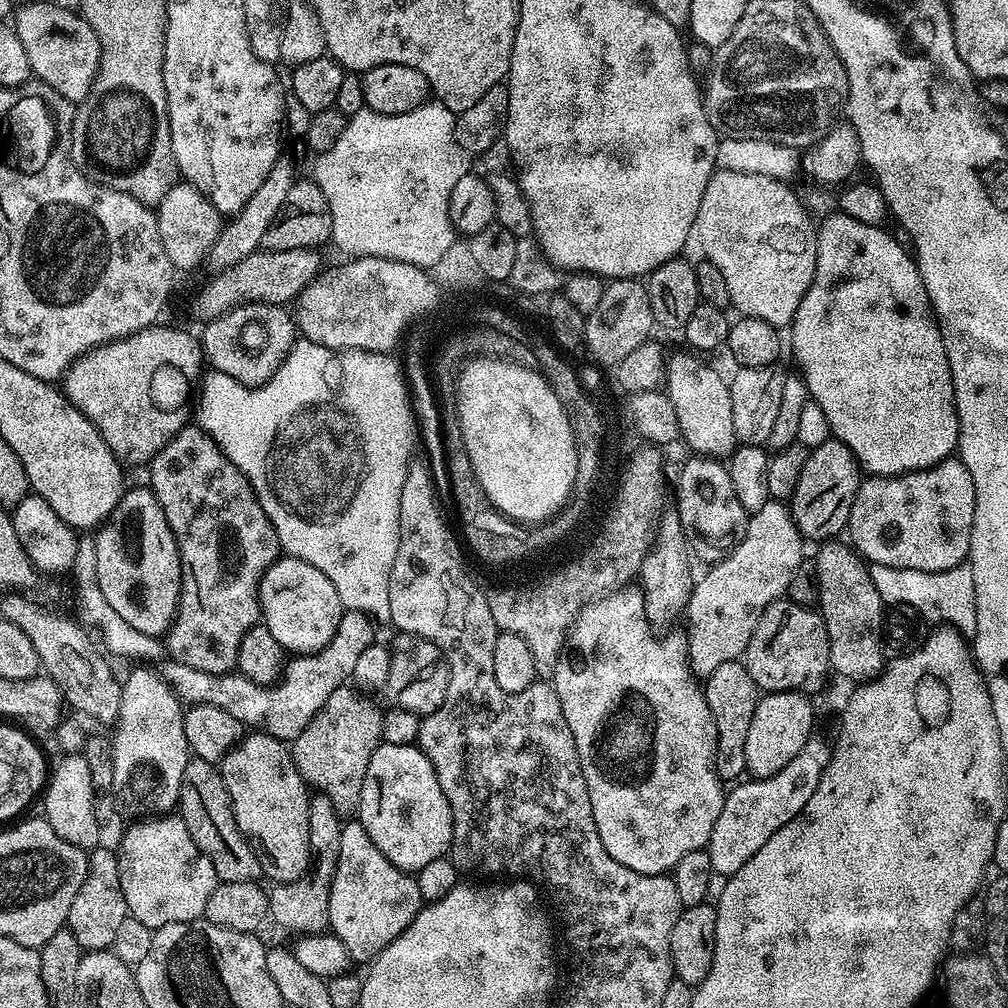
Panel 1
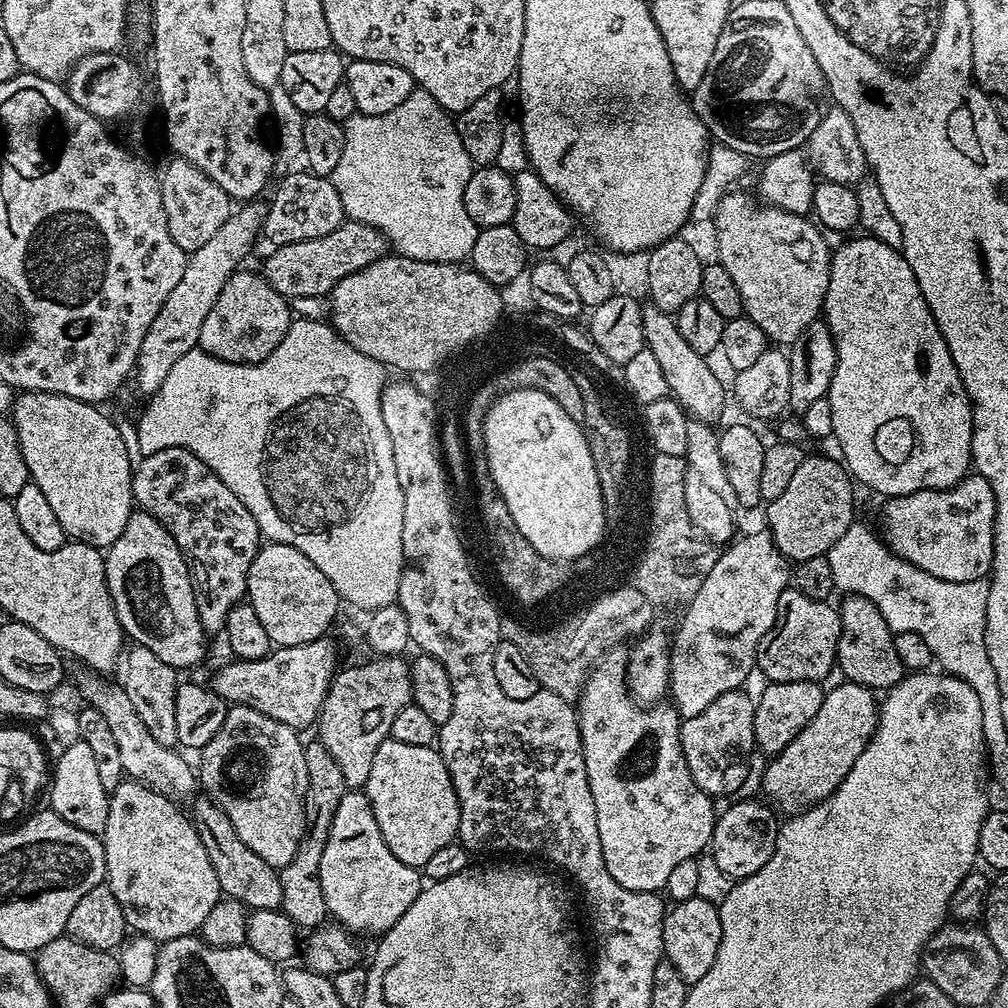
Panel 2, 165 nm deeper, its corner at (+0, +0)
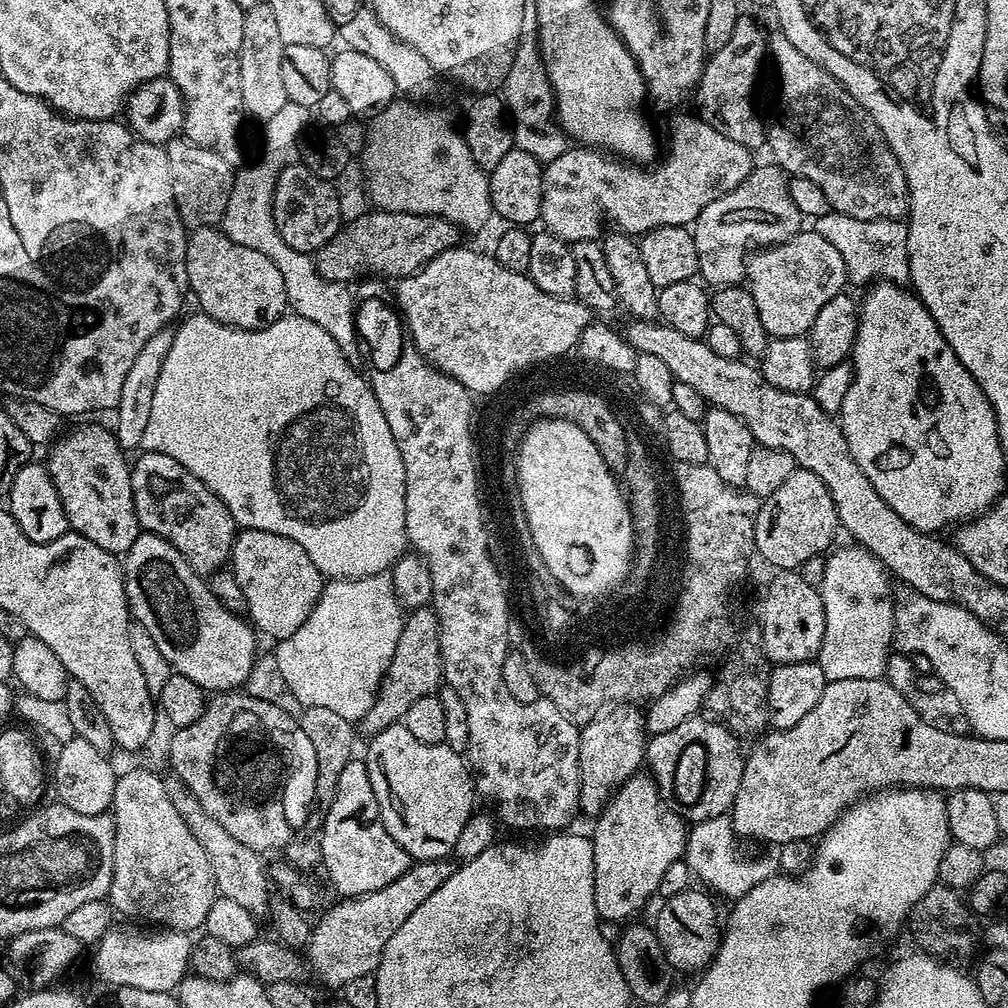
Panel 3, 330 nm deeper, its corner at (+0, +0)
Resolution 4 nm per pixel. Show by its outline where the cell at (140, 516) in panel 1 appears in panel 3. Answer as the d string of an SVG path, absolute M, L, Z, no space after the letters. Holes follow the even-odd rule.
M141 531L140 536L134 538L134 546L123 553L122 567L131 619L143 626L150 638L154 638L175 675L198 682L198 686L208 694L223 694L244 686L240 684L251 678L252 667L256 664L257 633L243 615L226 610L226 606L218 602L216 595L208 589L207 579L188 565L173 544L152 532Z

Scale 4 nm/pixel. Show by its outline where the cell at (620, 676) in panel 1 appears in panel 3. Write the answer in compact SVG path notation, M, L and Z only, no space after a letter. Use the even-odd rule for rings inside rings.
M635 774L612 793L608 805L595 817L596 829L590 832L590 839L594 850L594 906L601 921L624 922L635 917L632 915L659 893L666 869L684 855L689 825L681 813L680 817L660 799L664 798L651 775Z

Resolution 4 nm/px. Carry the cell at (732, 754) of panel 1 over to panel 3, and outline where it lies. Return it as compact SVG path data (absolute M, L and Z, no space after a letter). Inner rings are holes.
M693 718L682 722L682 726L674 726L674 730L657 732L646 744L646 768L661 793L672 792L675 767L682 750L691 743L700 743L706 748L708 769L706 770L705 789L701 797L687 809L686 816L692 824L701 824L706 818L718 818L731 813L734 798L738 798L738 785L742 783L746 752L740 749L741 737L736 735L724 722L715 719L700 720ZM716 723L716 724L715 724ZM649 768L649 769L648 769Z

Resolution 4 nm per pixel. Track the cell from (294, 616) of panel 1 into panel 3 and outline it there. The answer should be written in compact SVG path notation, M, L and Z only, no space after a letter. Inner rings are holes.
M253 528L237 531L236 540L232 543L230 571L238 586L242 586L242 594L246 594L247 615L251 623L261 633L264 631L273 636L276 642L290 638L290 634L310 618L310 610L314 610L326 583L318 566L310 562L310 554L306 554L298 542L282 538L282 534Z

